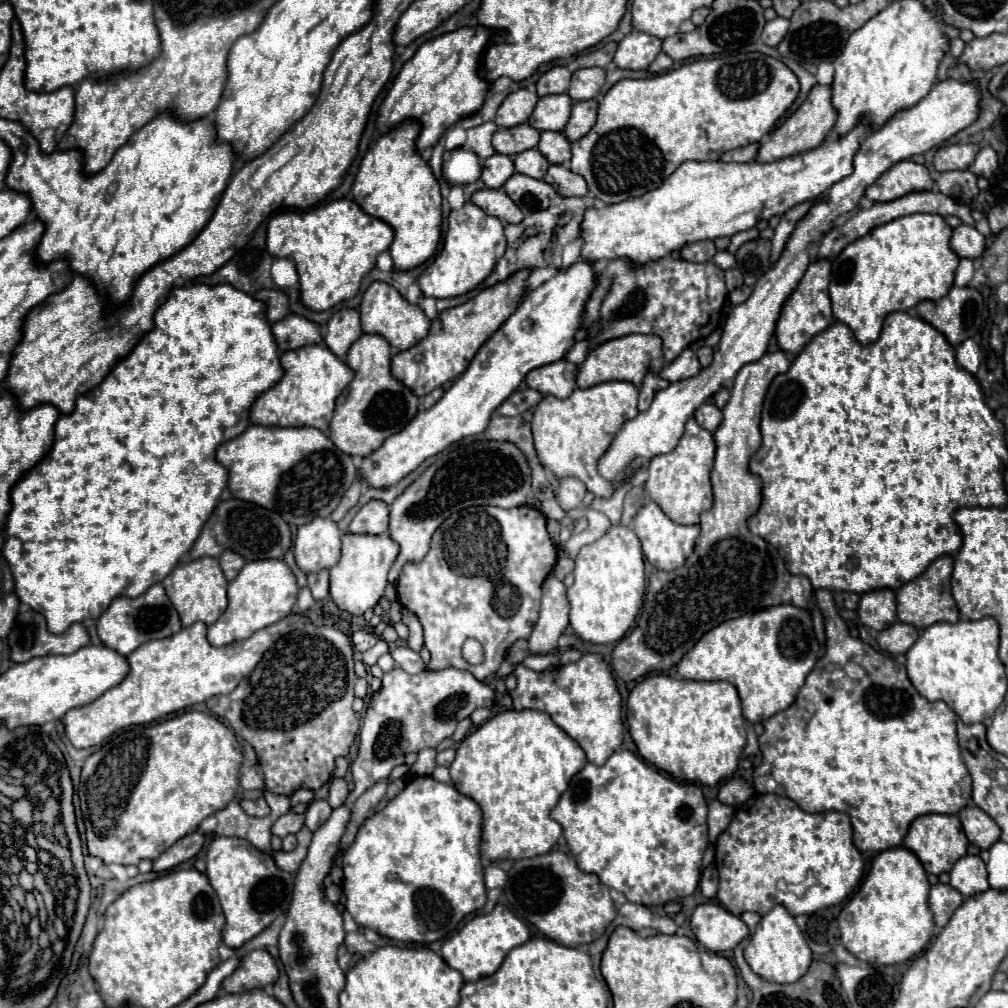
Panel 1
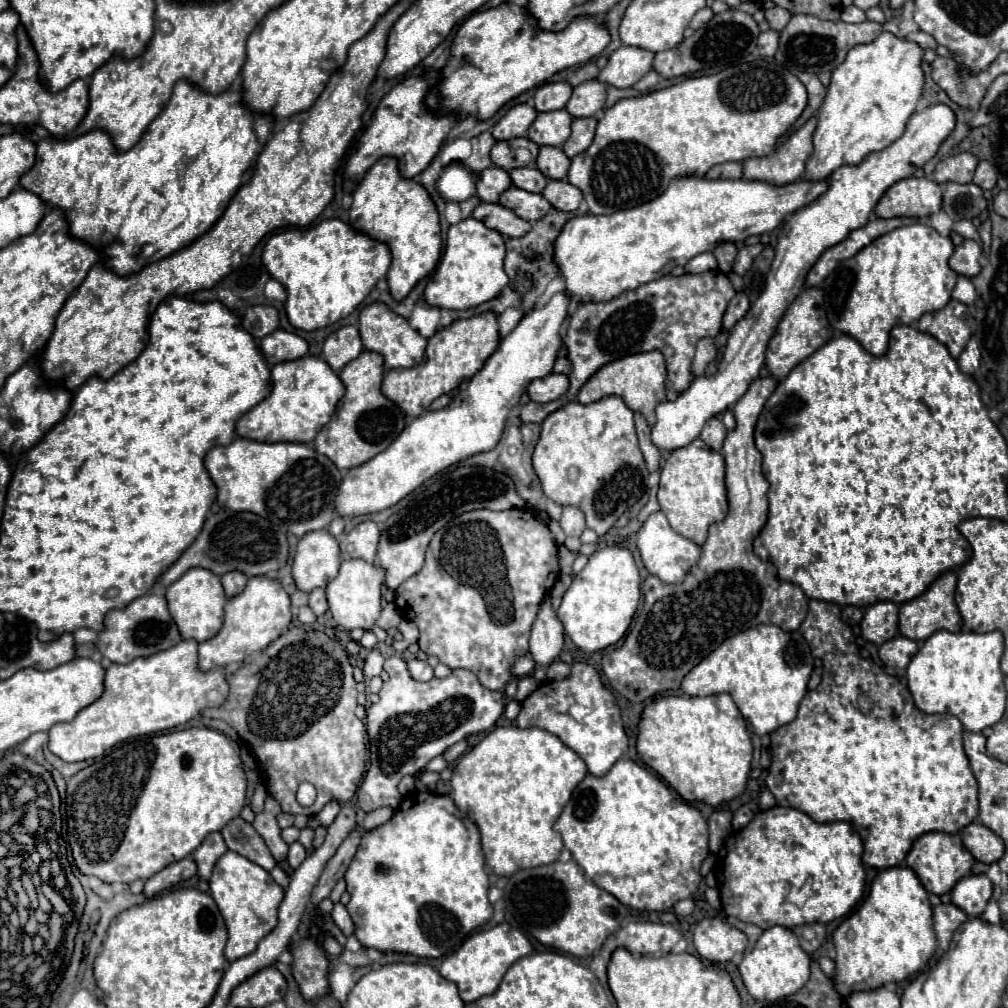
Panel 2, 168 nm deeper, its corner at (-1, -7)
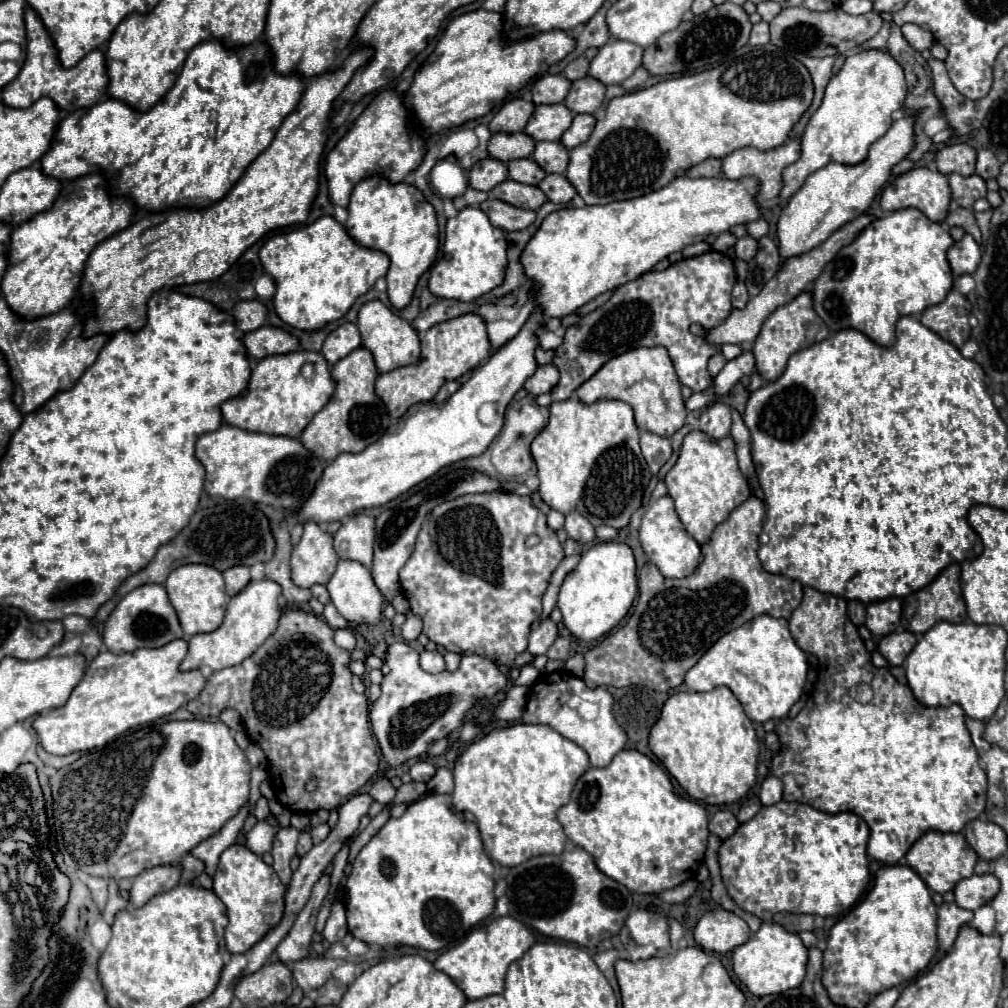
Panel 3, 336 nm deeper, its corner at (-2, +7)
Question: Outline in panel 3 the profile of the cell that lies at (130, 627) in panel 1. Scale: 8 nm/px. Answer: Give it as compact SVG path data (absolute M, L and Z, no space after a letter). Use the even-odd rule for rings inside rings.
M141 585L121 597L103 629L103 641L111 653L127 653L141 647L161 647L179 637L183 637L183 631L163 585Z

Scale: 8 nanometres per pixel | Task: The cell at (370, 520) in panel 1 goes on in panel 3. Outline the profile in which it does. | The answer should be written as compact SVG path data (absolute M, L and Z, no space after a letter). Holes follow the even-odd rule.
M365 513L349 517L333 537L335 537L335 551L341 559L355 559L361 561L365 567L371 567L373 541L375 541L373 517Z

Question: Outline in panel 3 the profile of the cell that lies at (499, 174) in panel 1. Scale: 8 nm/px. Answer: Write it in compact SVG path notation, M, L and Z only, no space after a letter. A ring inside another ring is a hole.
M487 157L485 161L477 161L469 171L469 185L479 191L491 191L495 185L505 181L509 171L503 161Z

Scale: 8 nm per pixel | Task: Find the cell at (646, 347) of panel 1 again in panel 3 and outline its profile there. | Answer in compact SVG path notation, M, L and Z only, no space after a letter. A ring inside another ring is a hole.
M645 347L631 349L623 355L609 359L585 385L579 385L575 391L579 401L595 403L597 399L619 399L633 407L635 421L639 429L671 437L685 423L685 401L681 397L681 383L669 359L667 349Z

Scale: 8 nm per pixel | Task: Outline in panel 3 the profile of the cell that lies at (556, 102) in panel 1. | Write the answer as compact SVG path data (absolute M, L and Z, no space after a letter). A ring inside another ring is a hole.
M565 103L537 105L525 133L537 141L559 141L559 137L569 129L571 121L573 113L565 107Z

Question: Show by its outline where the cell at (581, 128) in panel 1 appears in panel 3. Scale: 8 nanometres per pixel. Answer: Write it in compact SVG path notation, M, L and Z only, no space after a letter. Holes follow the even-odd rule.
M579 113L575 115L571 127L563 133L561 137L561 143L567 147L567 149L573 149L581 143L585 143L593 131L593 125L595 125L595 117L593 115L587 115L587 113Z

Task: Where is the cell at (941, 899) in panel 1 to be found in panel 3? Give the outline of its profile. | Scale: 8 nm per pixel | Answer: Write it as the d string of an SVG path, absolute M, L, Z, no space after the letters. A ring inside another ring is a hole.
M955 901L953 903L941 903L939 909L937 909L939 949L949 951L953 941L955 941L955 937L957 937L959 927L965 925L965 923L971 923L971 919L973 919L973 911L961 909Z

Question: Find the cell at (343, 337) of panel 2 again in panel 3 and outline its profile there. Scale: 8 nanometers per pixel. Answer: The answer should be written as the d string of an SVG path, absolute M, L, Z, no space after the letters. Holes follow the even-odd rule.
M343 323L327 335L321 353L327 359L327 363L333 365L357 347L361 347L361 333L359 333L357 325L355 323Z

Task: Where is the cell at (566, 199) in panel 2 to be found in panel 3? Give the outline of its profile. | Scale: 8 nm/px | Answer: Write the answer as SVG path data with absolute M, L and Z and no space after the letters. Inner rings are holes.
M549 173L541 183L539 183L539 189L547 195L549 201L553 203L569 203L577 191L573 189L573 185L567 181L565 175L559 175L559 173Z

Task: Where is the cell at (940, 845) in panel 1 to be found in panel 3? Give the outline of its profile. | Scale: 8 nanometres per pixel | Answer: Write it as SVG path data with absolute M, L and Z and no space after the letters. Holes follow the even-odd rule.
M931 829L911 845L905 859L907 859L907 865L919 873L919 877L927 883L931 891L937 891L943 895L945 891L951 891L957 881L973 875L977 853L961 833L941 833Z

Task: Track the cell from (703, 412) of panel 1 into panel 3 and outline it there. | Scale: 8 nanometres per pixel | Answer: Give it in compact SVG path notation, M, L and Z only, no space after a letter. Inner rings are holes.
M723 401L709 405L705 411L701 411L699 429L713 439L727 437L731 431L731 407Z

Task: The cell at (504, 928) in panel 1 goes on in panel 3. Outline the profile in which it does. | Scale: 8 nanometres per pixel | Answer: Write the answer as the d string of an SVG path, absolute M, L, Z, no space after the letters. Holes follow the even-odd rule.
M505 915L505 917L495 917L491 923L475 927L463 943L447 949L437 957L433 963L435 969L447 973L457 987L467 995L467 999L481 999L487 995L503 993L503 983L505 983L505 973L507 967L521 959L523 953L535 943L533 933L519 923L517 919Z

